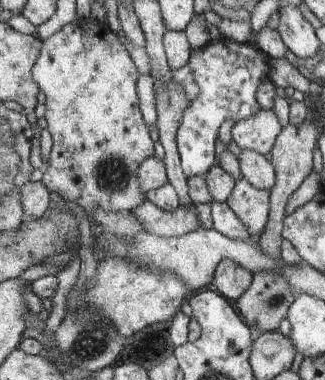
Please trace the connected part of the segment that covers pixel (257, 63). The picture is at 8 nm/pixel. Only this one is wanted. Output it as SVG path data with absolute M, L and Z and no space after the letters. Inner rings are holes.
M222 38L211 41L204 48L192 50L187 66L193 73L195 83L199 85L199 95L189 103L189 109L185 109L183 113L177 130L177 149L184 174L190 178L205 176L216 164L215 139L223 121L249 119L259 111L255 93L261 83L269 78L270 57L248 42Z

